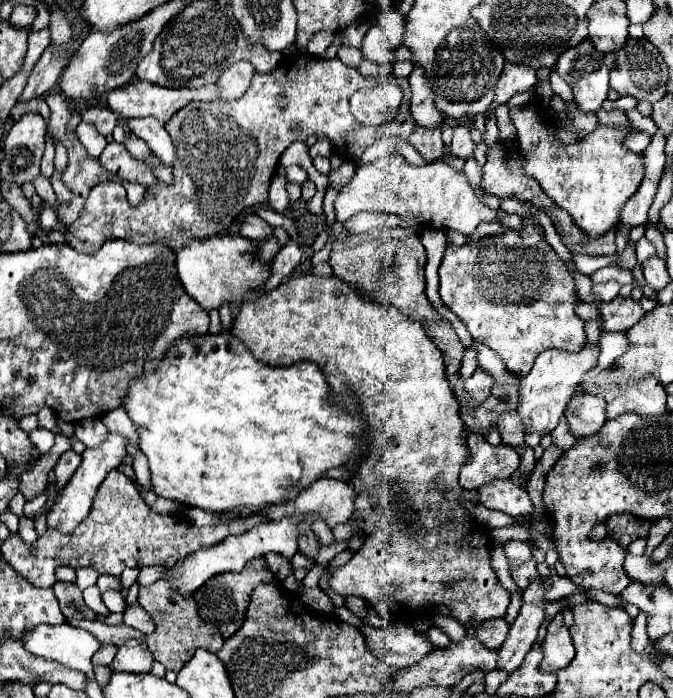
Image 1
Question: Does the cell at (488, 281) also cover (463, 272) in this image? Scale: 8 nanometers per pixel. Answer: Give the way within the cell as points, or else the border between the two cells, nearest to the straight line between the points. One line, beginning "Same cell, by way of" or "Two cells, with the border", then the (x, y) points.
Same cell, by way of (473, 285)

